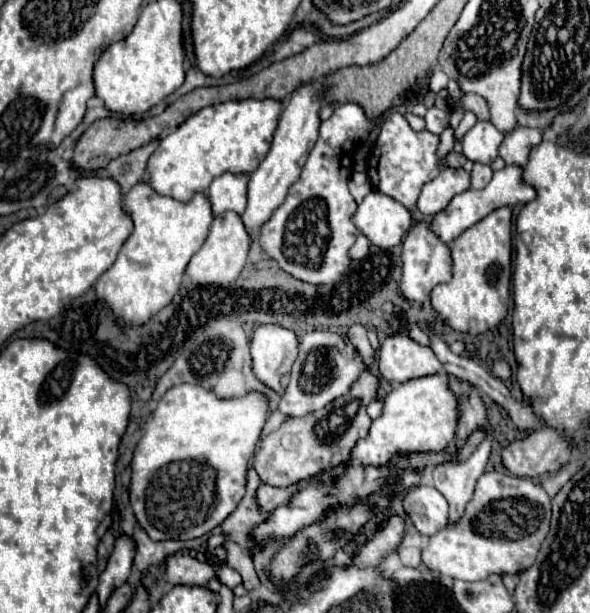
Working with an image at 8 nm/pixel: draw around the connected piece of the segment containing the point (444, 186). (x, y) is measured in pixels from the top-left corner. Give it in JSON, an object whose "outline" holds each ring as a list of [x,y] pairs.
{"outline":[[[445,168],[435,180],[423,186],[421,196],[417,200],[417,208],[425,216],[435,216],[451,202],[453,196],[465,192],[467,188],[469,172],[465,172],[463,168]]]}

